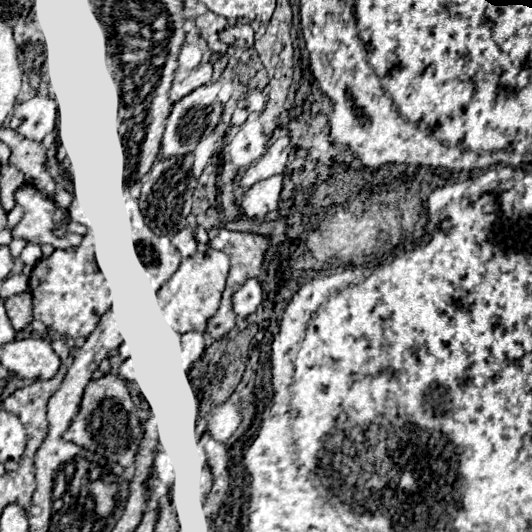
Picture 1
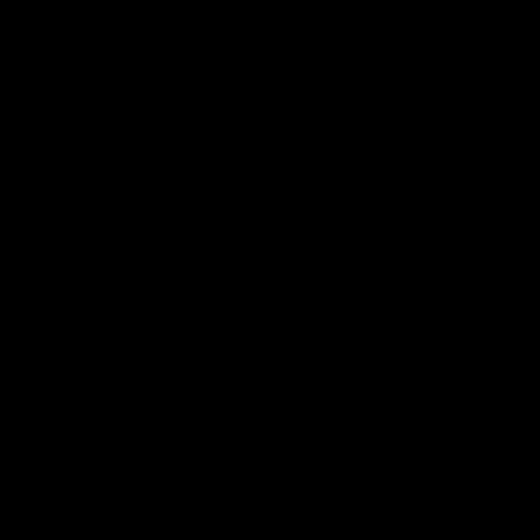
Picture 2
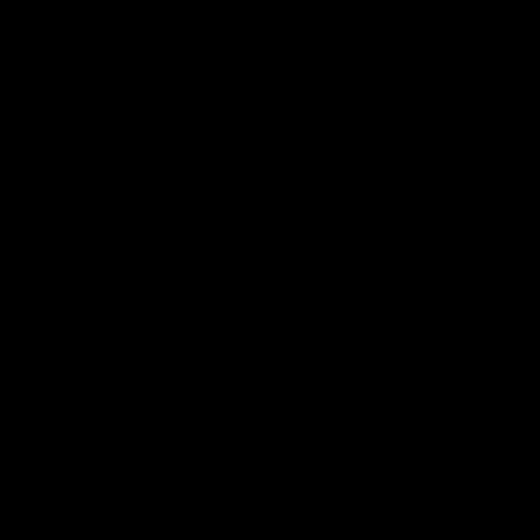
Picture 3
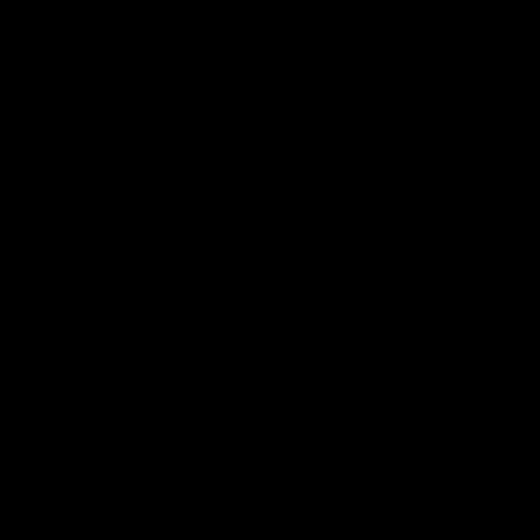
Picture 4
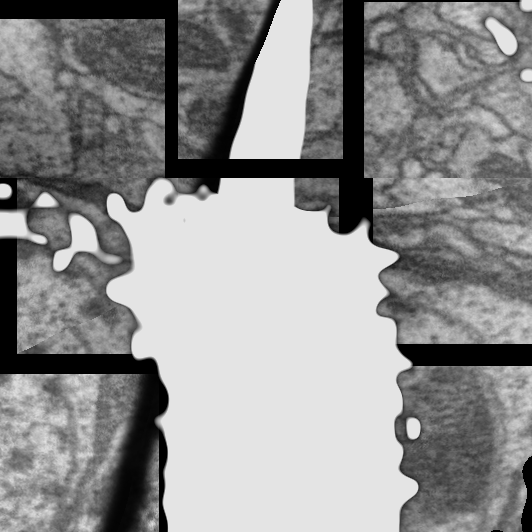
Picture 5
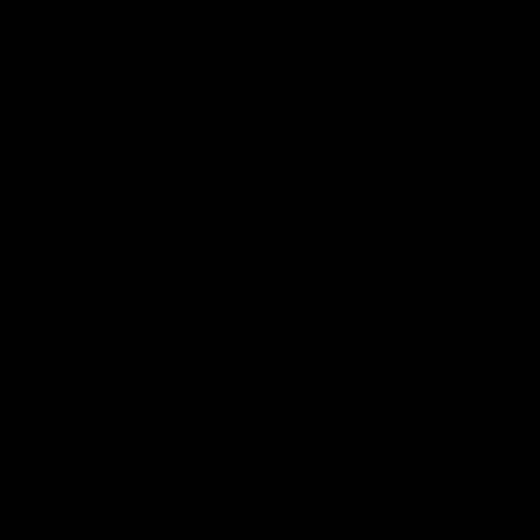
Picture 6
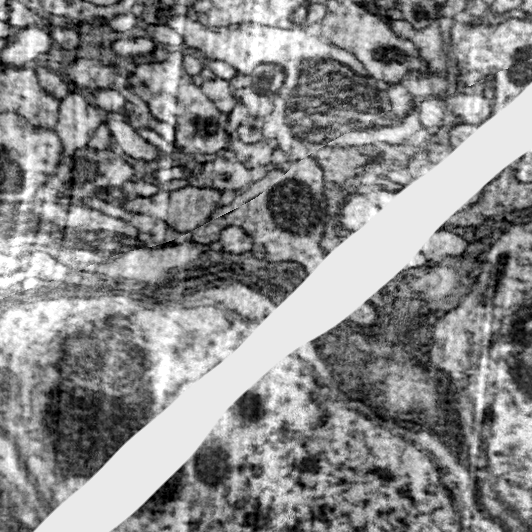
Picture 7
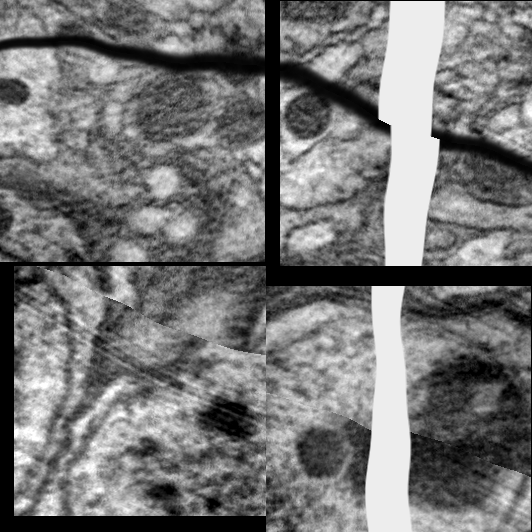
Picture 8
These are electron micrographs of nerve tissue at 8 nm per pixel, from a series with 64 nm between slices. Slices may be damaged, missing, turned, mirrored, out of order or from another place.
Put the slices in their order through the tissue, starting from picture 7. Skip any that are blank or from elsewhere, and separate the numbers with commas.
7, 8, 1, 5

